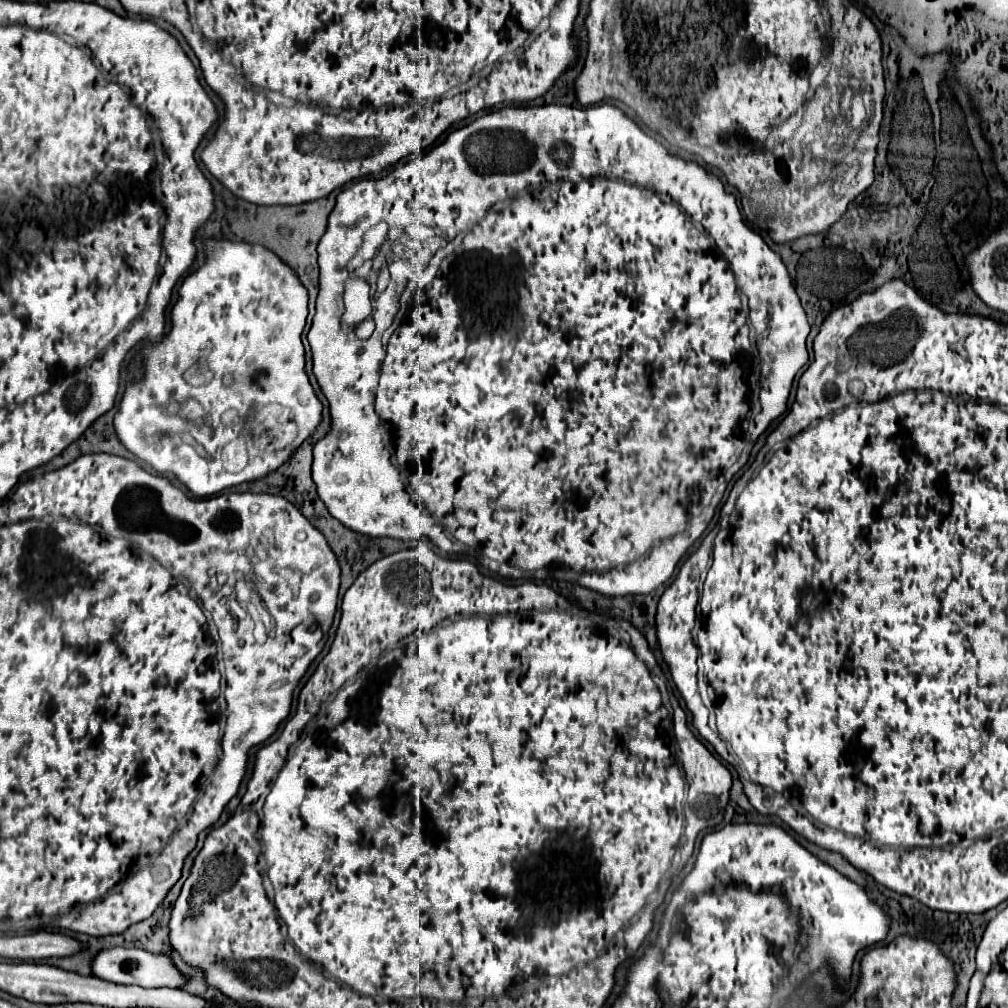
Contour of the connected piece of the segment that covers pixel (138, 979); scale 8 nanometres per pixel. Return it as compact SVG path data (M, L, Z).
M125 947L101 951L93 961L93 975L97 975L99 979L117 983L117 985L139 985L139 987L183 989L189 983L189 979L175 967L169 955L149 953L145 949L125 949Z

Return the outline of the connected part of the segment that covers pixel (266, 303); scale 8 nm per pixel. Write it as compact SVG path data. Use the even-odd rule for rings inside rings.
M203 239L203 247L205 247L205 261L203 261L203 265L201 265L199 269L195 269L193 273L189 273L189 275L183 279L183 283L181 283L181 287L179 287L179 291L177 291L179 297L177 297L173 309L171 309L171 331L165 333L157 343L147 345L147 347L143 347L143 349L139 351L141 365L143 365L143 377L137 379L137 381L127 383L127 391L123 393L123 397L121 397L121 401L119 401L119 407L117 407L117 413L113 415L113 427L115 427L117 439L121 441L121 445L123 445L125 449L127 449L129 453L133 453L137 459L149 463L157 473L173 473L175 479L177 479L179 483L183 483L195 497L209 497L209 495L215 495L215 493L223 491L223 489L241 485L241 483L245 483L245 481L257 481L257 479L261 479L261 477L273 473L275 469L279 469L279 467L295 453L295 449L297 449L303 441L307 441L307 439L317 431L317 427L319 427L319 423L321 423L321 401L315 397L315 391L313 391L313 387L311 387L311 383L309 383L309 379L307 379L307 373L305 373L305 357L303 357L303 343L301 343L301 333L303 333L305 319L307 319L307 289L303 287L303 283L299 281L299 277L295 275L295 271L293 271L289 265L285 265L271 249L267 249L267 247L263 247L263 245L239 243L239 241L229 241L229 239ZM201 357L205 359L207 367L209 367L211 371L215 371L217 379L223 377L223 371L229 371L229 373L233 375L233 383L231 385L227 383L227 387L225 383L218 383L218 381L215 383L215 375L213 375L213 379L211 379L211 371L206 371L202 373L201 385L199 385L199 387L189 385L189 383L185 381L185 371L187 371L191 365L195 365ZM171 377L173 377L173 379L179 377L179 381L181 381L181 383L177 381L177 387L173 389L173 397L171 397L171 391L169 391L167 387L163 387L163 381L171 381ZM161 401L175 401L175 403L193 403L193 401L199 401L199 403L201 403L201 401L205 401L205 403L207 403L207 409L209 409L209 405L215 405L215 407L211 407L211 409L215 409L215 413L229 413L229 415L235 413L235 417L231 417L231 419L234 419L236 423L242 423L245 419L247 423L247 419L249 419L249 429L245 429L245 423L243 423L243 435L247 437L247 455L249 455L247 467L245 467L243 471L239 471L239 473L227 473L227 471L223 469L223 463L221 463L221 449L223 449L223 443L225 443L225 441L223 441L223 439L217 441L213 427L211 427L209 423L199 423L199 425L195 425L195 423L191 423L191 421L175 419L175 417L167 415L165 409L161 409L159 405L155 405L155 403L161 403Z

